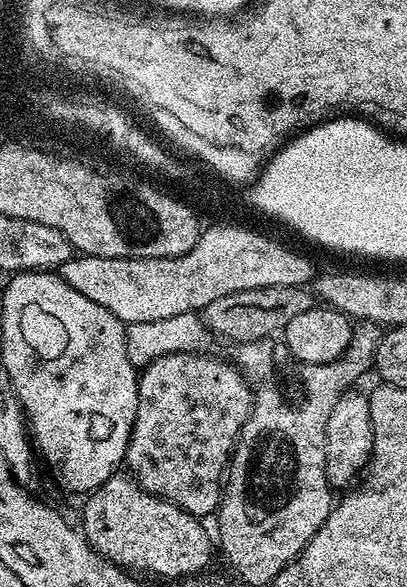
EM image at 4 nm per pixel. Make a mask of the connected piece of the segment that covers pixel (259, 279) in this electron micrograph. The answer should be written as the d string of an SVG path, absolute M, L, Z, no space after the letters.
M228 221L206 229L206 233L198 237L194 249L182 257L119 259L80 253L66 261L58 274L71 287L78 289L82 297L98 301L102 309L110 309L110 313L114 313L114 317L118 317L125 325L138 321L162 321L162 317L174 317L187 311L200 313L206 305L210 305L210 301L218 301L218 297L226 297L235 291L263 287L303 287L313 282L312 263L306 256L283 247L278 240L268 235L259 235L248 227L235 227L233 223Z

